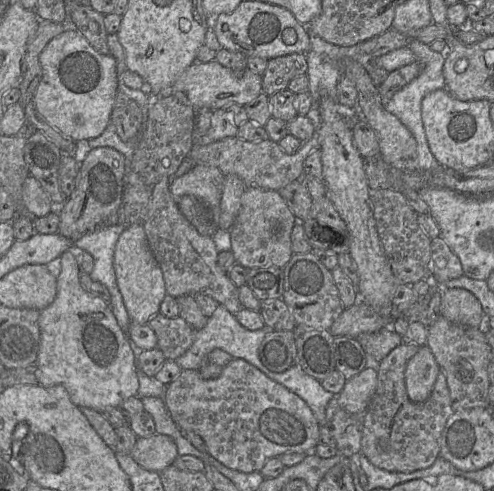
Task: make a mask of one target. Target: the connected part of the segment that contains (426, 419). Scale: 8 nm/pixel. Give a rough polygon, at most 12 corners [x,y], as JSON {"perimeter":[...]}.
{"perimeter":[[421,346],[381,362],[361,451],[381,469],[430,467],[454,413],[441,370],[413,402],[405,370]]}

